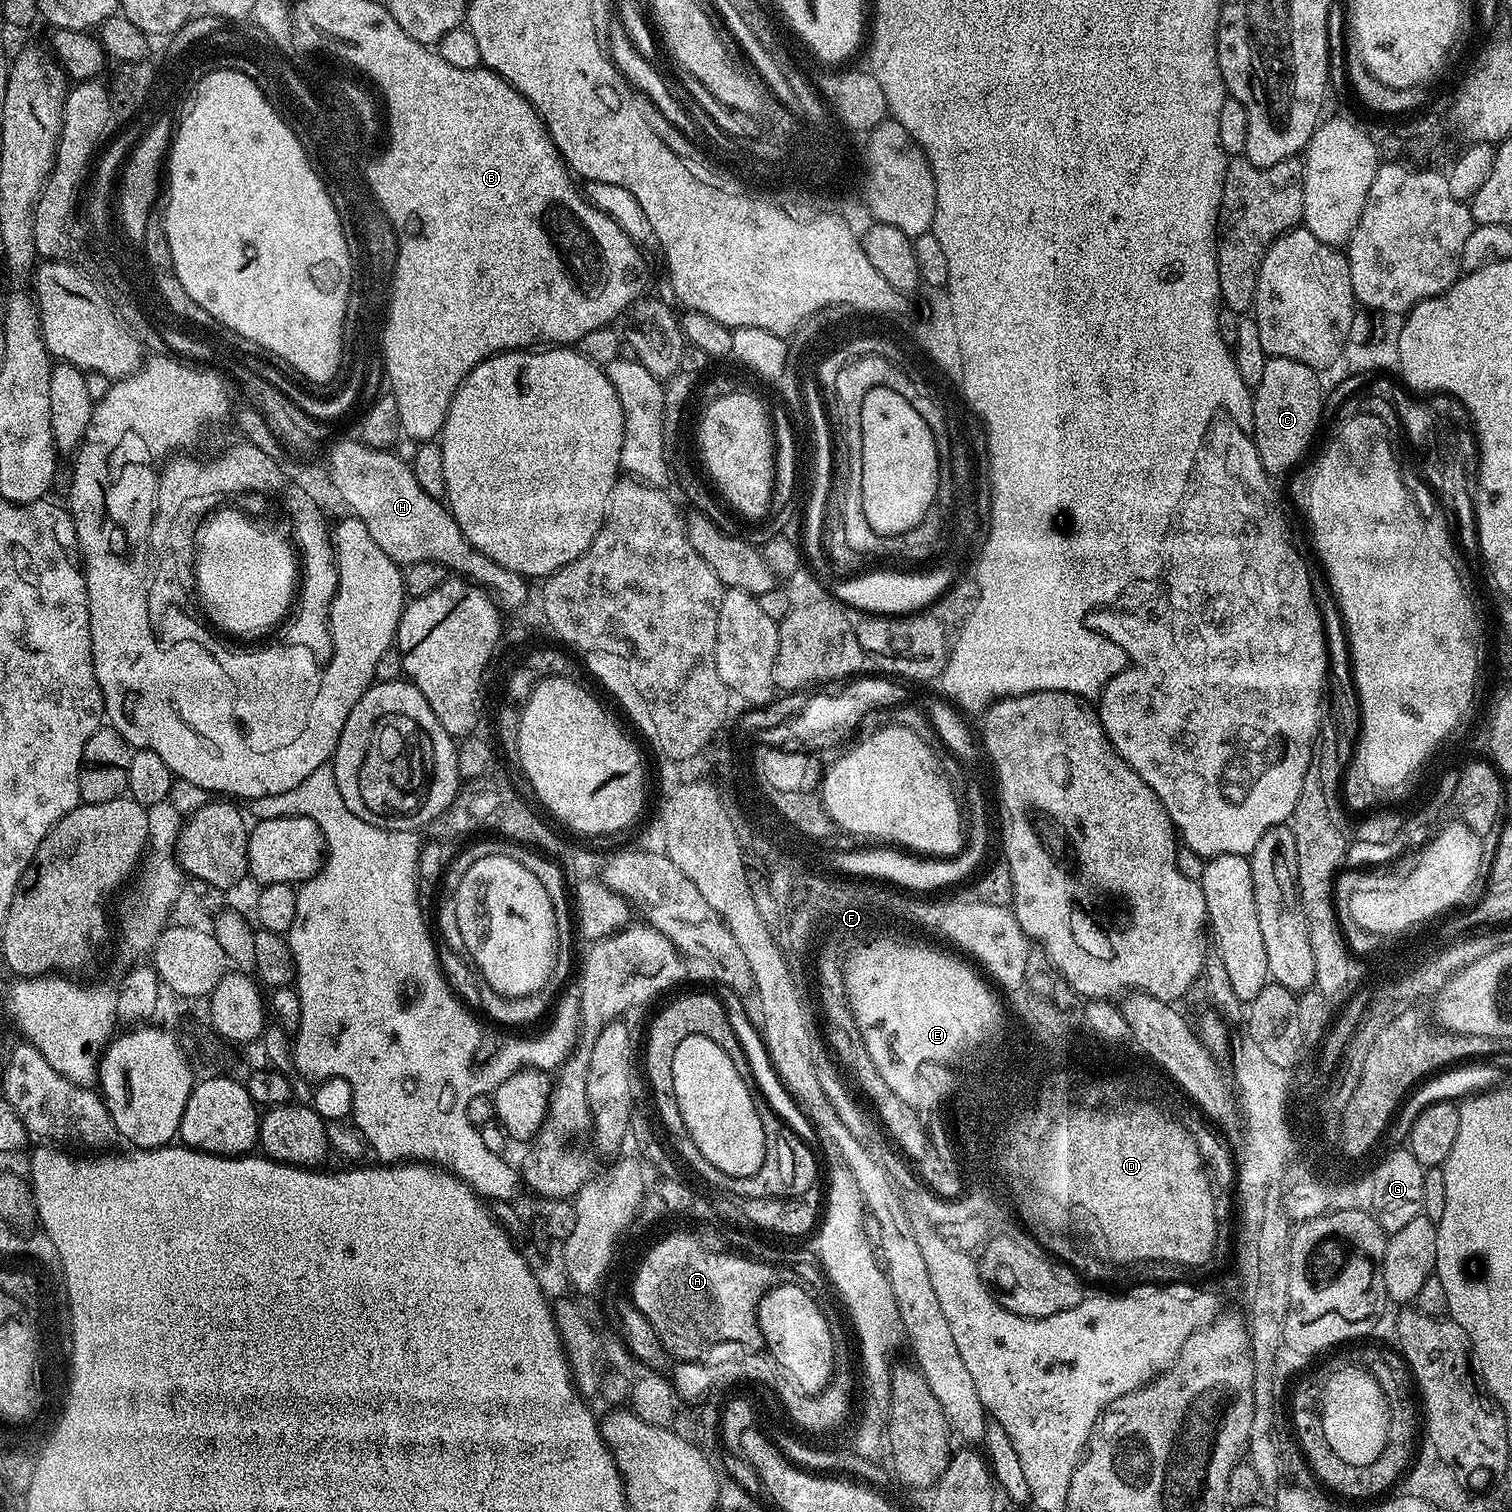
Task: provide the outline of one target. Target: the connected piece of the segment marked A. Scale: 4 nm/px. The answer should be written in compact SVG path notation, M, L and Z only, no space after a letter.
M679 1234L671 1240L664 1241L640 1269L639 1280L630 1288L631 1303L654 1326L654 1334L658 1334L660 1344L665 1353L680 1362L693 1359L692 1344L709 1346L716 1343L742 1344L748 1350L764 1348L764 1339L760 1333L756 1318L756 1307L760 1299L772 1288L779 1284L791 1284L792 1275L785 1271L776 1271L773 1268L764 1268L764 1265L748 1264L748 1261L736 1260L727 1256L711 1256L700 1248L700 1243L694 1243L689 1235Z

